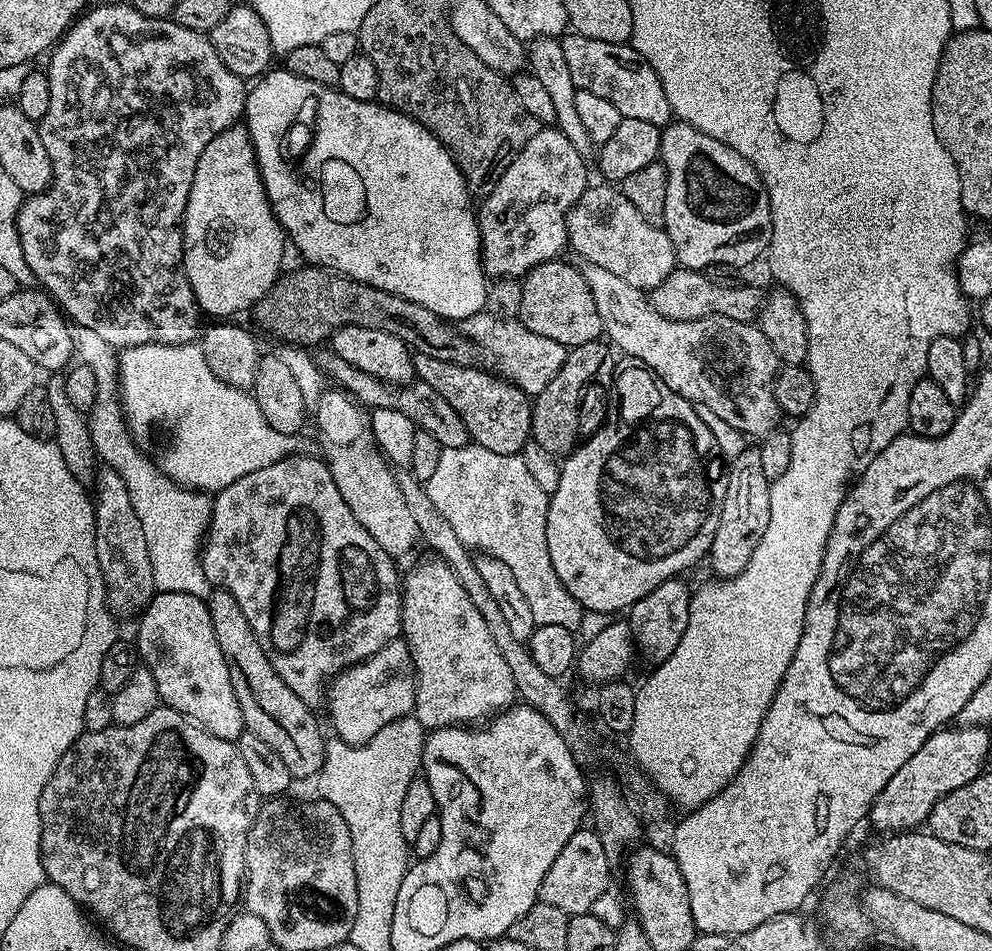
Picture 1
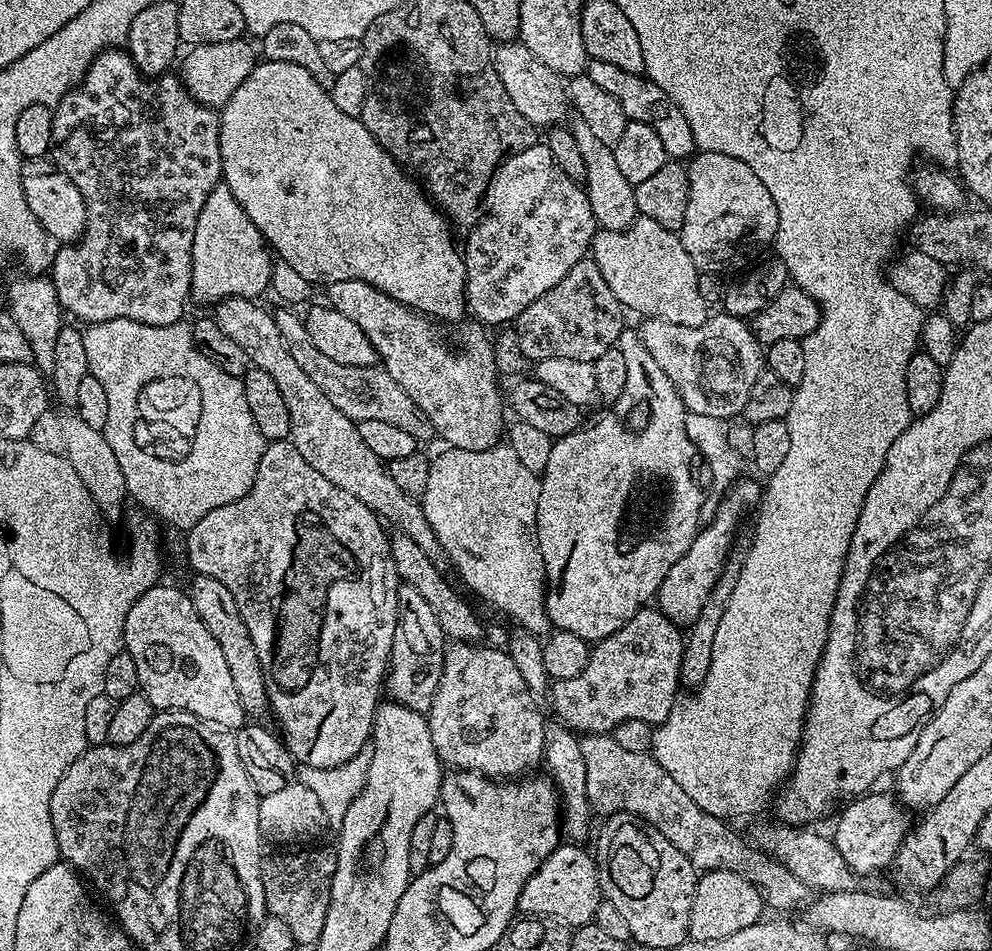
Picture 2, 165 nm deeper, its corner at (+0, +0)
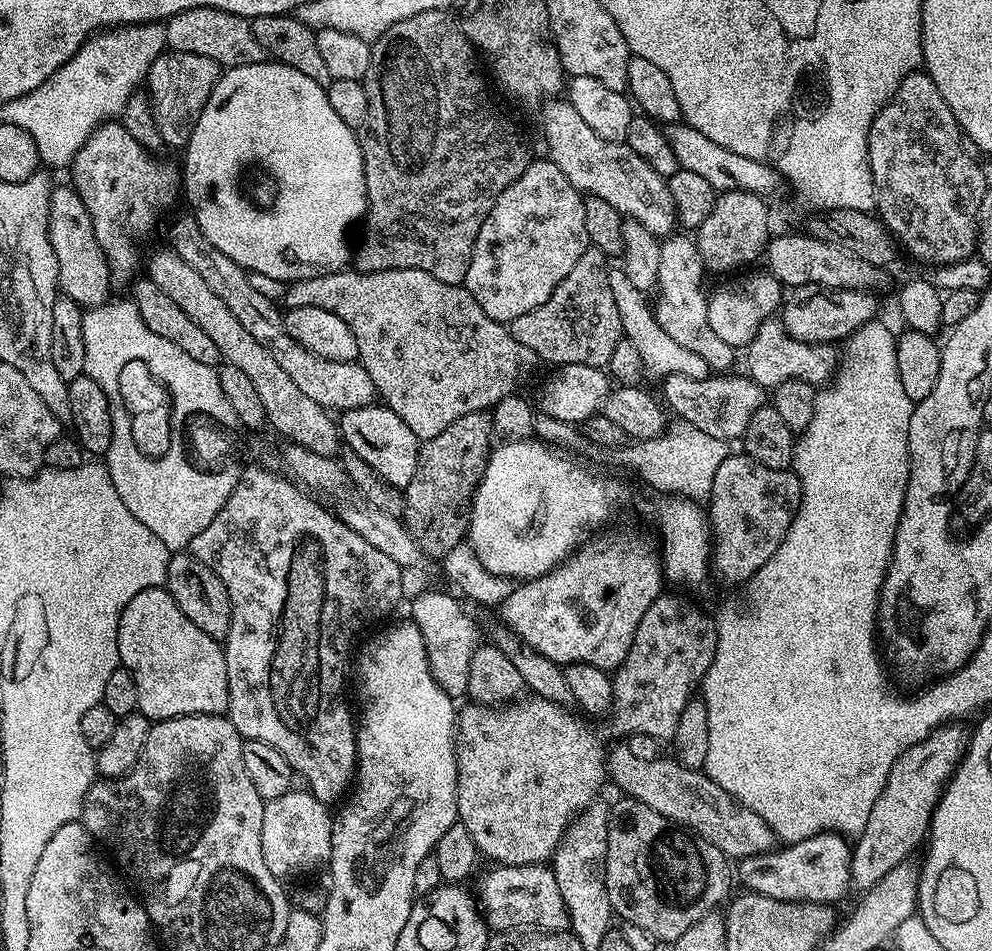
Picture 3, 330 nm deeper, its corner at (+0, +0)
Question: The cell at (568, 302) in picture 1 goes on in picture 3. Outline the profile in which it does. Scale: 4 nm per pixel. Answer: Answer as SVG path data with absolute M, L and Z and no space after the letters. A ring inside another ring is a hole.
M589 246L578 258L574 270L562 278L562 282L530 314L514 318L510 331L522 346L534 350L541 361L551 366L581 364L604 368L611 362L611 354L622 339L622 322L618 318L618 306L610 291L609 257L602 250Z

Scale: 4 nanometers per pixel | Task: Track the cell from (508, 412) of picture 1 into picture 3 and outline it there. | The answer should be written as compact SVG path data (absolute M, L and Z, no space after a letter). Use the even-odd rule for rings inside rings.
M345 270L322 274L318 278L293 280L285 288L288 288L284 292L285 309L318 306L330 310L330 314L338 314L338 318L350 326L358 342L358 363L373 379L379 399L394 410L394 414L398 414L398 418L402 418L422 442L442 433L455 419L491 409L502 398L513 395L519 384L531 378L538 365L534 350L522 346L505 325L490 318L486 310L474 302L467 288L442 282L426 274L426 270Z

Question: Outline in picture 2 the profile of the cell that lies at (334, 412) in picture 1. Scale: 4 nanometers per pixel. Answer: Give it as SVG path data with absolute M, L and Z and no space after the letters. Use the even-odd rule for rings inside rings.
M397 531L391 537L392 561L396 567L396 575L403 583L414 586L422 598L430 605L430 610L434 610L434 615L438 617L438 626L442 626L445 637L449 641L461 644L475 644L483 641L484 628L480 625L480 620L476 617L476 612L444 581L444 576L440 573L441 569L429 558L426 550L414 542L405 532Z

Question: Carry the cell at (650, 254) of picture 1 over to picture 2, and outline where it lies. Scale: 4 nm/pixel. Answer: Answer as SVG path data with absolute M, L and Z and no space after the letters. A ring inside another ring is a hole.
M639 215L631 227L621 231L612 244L590 249L591 259L602 271L621 307L649 319L674 322L678 326L702 326L710 315L709 305L698 293L699 269L687 254L677 233L659 226L653 219Z

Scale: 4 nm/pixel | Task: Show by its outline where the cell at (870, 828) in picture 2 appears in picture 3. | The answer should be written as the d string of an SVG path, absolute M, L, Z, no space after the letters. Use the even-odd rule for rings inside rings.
M823 832L814 838L800 840L796 844L777 847L771 852L746 856L739 861L740 880L749 892L757 892L766 898L794 902L795 904L835 905L835 900L850 892L852 882L852 849L849 841L838 832Z

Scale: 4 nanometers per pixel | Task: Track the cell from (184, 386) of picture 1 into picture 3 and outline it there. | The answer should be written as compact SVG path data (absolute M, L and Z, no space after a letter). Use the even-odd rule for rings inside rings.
M128 298L117 304L109 302L87 309L82 318L82 340L86 342L84 375L94 378L94 382L106 390L110 402L110 423L114 426L114 434L110 438L106 463L114 490L126 502L131 514L168 548L187 549L194 538L214 522L218 510L226 506L226 498L230 498L235 490L232 476L200 476L200 472L192 472L176 452L172 452L168 460L140 460L140 452L136 452L132 440L128 440L128 420L124 420L124 408L120 408L116 378L129 371L128 364L140 364L139 375L163 378L172 384L172 392L176 392L176 412L192 412L192 408L196 408L196 412L212 412L212 416L220 416L220 420L232 420L234 406L230 406L230 398L224 393L219 371L202 366L202 362L194 362L186 350L178 350L174 342L166 342L166 338L154 334Z

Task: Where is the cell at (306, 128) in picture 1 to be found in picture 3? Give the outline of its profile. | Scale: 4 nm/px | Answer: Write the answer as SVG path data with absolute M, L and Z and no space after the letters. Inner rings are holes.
M265 62L262 64L247 64L237 68L224 68L221 71L214 90L202 110L200 117L192 125L186 147L183 149L182 188L186 200L192 203L191 215L196 217L202 234L210 242L210 246L218 246L226 258L234 258L238 266L249 273L266 274L274 282L291 282L318 278L322 274L334 274L345 271L350 264L350 248L348 252L348 231L352 224L359 225L365 212L368 211L368 191L364 181L364 153L357 133L330 107L325 85L314 82L314 78L306 78L299 70L294 70L285 64Z

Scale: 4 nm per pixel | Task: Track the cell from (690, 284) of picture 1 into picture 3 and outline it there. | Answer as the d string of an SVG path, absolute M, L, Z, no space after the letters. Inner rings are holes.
M807 284L801 288L791 289L790 295L783 301L782 323L784 329L795 340L807 344L835 345L854 335L863 324L877 319L876 300L877 297L871 292L823 288L821 284Z

